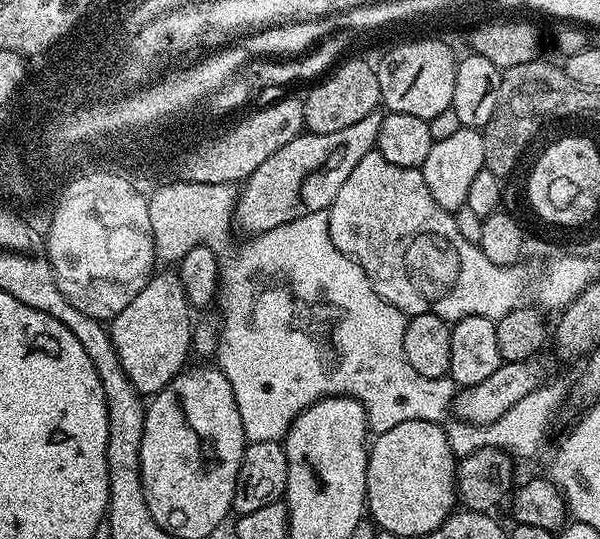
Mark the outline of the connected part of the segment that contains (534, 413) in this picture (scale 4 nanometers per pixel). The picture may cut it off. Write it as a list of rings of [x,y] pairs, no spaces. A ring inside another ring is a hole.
[[[552,384],[540,386],[535,392],[523,396],[499,420],[490,423],[489,426],[466,424],[460,420],[454,421],[454,426],[448,427],[449,443],[453,446],[454,454],[464,456],[475,452],[481,446],[494,446],[500,450],[508,450],[510,454],[521,458],[533,458],[545,446],[549,438],[549,429],[553,426],[553,417],[561,406],[561,390]]]

